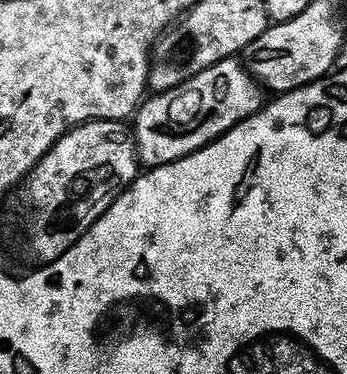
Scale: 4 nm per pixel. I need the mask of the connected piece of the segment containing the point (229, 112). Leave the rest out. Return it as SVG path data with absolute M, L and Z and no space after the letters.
M236 57L224 58L170 90L150 93L131 118L137 157L145 168L162 166L214 142L235 123L263 105L262 87L257 85Z

